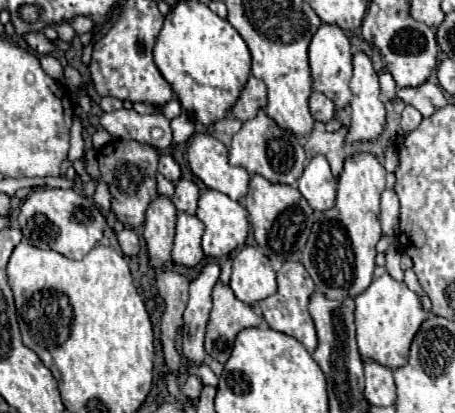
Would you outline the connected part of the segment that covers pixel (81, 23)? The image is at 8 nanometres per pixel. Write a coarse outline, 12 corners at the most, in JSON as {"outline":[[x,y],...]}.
{"outline":[[76,17],[72,21],[76,35],[84,35],[94,29],[88,17]]}

